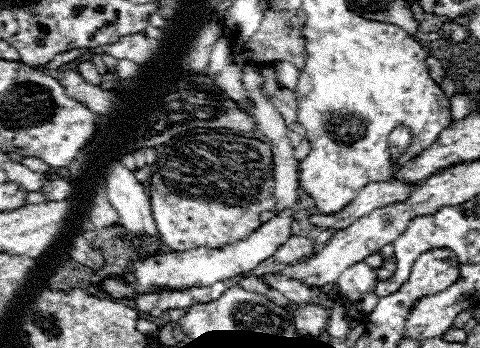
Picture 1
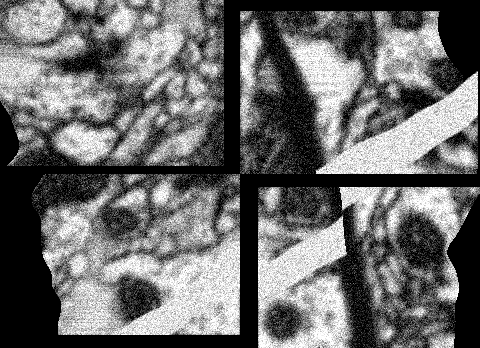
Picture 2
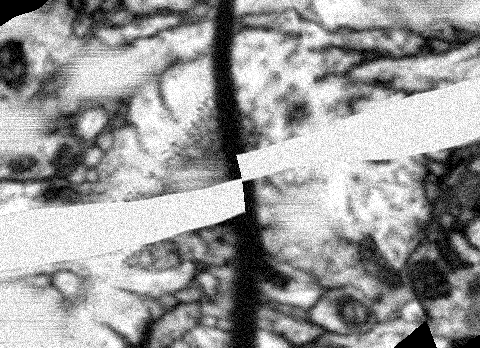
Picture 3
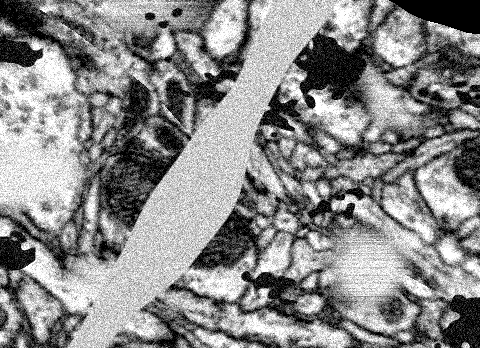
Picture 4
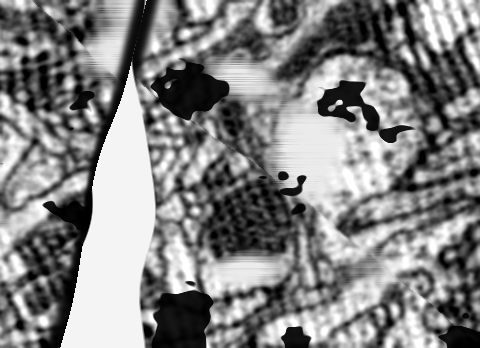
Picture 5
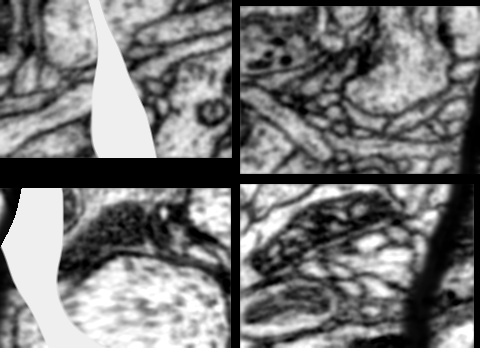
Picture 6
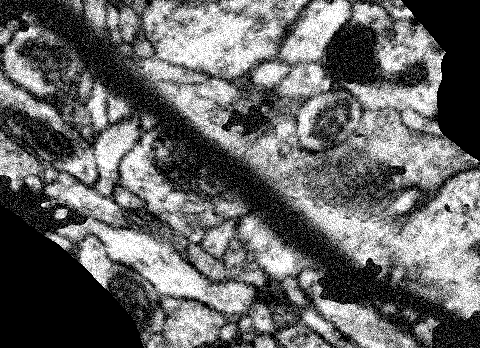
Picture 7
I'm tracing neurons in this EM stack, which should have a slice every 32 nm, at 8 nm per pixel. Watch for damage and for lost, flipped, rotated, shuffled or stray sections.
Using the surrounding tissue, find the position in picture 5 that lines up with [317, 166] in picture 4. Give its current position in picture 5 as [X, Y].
[157, 134]

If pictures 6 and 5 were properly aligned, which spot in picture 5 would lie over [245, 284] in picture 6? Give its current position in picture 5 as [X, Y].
[19, 274]

